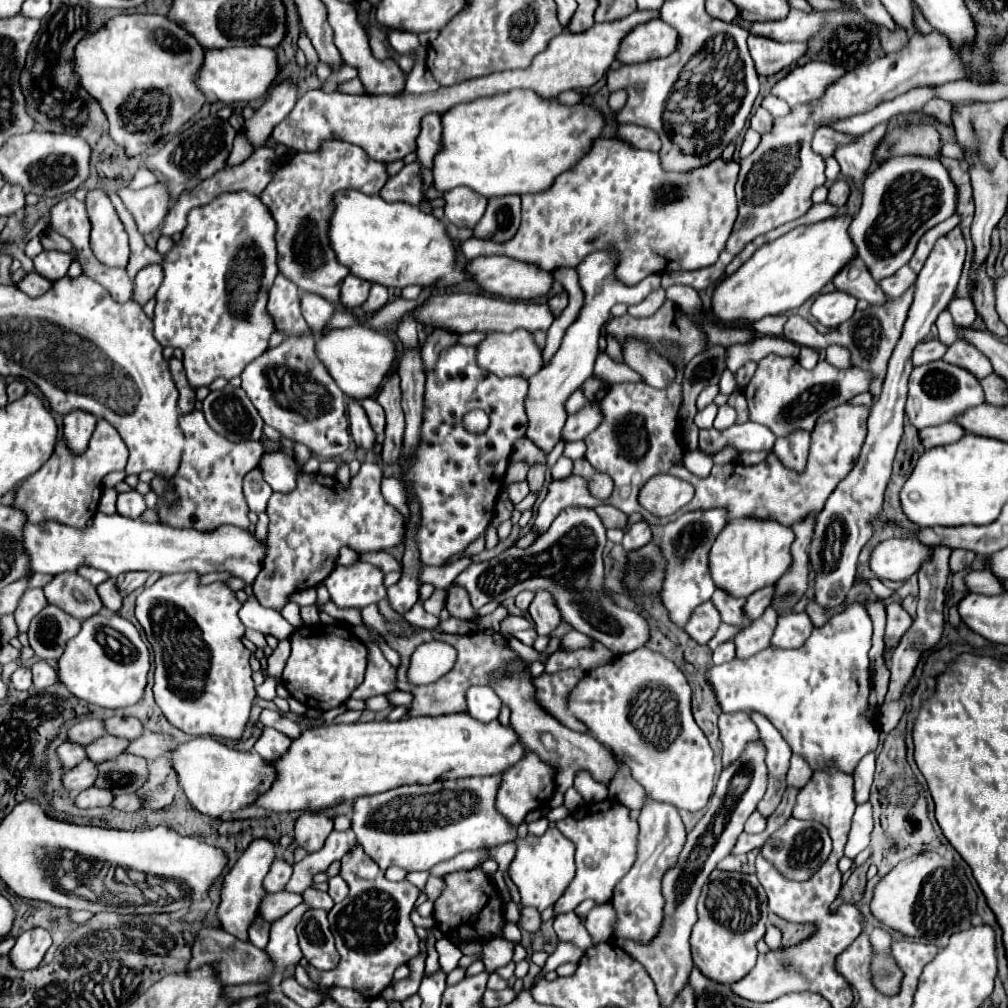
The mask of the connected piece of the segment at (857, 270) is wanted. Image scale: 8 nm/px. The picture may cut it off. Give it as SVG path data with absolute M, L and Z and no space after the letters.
M858 257L846 269L842 269L838 277L834 277L834 285L836 289L850 293L856 299L866 299L870 305L886 305L890 301L890 297L880 289Z

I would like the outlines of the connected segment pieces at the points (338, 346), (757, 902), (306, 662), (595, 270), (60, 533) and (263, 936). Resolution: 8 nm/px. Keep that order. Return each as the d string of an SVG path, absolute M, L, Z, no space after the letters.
M348 327L348 329L330 329L318 339L318 357L344 391L346 397L354 397L358 401L372 397L382 387L382 379L390 375L398 363L398 347L396 343L370 327Z
M714 869L698 899L698 921L692 927L692 959L706 977L732 985L756 965L756 941L764 937L768 923L766 893L756 875Z
M302 625L290 635L292 653L284 667L284 687L308 709L328 711L346 703L354 687L362 683L368 653L366 645L342 625Z
M598 251L586 257L578 265L578 277L580 277L580 287L584 291L584 307L578 315L578 319L568 327L560 349L552 357L544 369L540 369L534 377L528 379L528 395L524 401L526 415L528 415L528 429L526 437L540 447L546 455L552 451L552 447L558 443L558 437L562 435L562 427L566 423L566 411L564 411L564 401L592 375L594 361L598 357L598 337L602 325L610 319L610 309L616 303L626 303L626 305L636 305L644 297L648 297L650 292L660 286L660 276L650 275L633 287L626 287L614 279L614 257L610 253Z
M96 513L94 525L82 531L54 521L42 525L26 523L24 545L30 553L30 567L48 575L76 571L80 565L90 565L106 571L110 577L118 577L124 571L158 571L162 575L188 571L204 575L212 571L226 571L232 577L240 577L244 583L252 583L266 557L266 543L258 541L248 529L234 525L222 525L212 531L176 529L162 523L128 519L118 513Z
M258 917L258 921L254 921L254 925L250 927L250 943L258 949L264 949L268 943L268 933L270 933L270 923L266 923L262 917Z

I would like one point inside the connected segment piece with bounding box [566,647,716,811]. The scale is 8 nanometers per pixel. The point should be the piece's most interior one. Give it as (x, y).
(639, 705)

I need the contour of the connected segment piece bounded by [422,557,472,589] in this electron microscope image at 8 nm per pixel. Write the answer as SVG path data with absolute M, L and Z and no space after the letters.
M464 557L460 561L454 561L450 565L442 567L426 567L426 573L422 573L422 583L432 583L436 589L444 589L452 583L452 579L472 563L470 557Z

